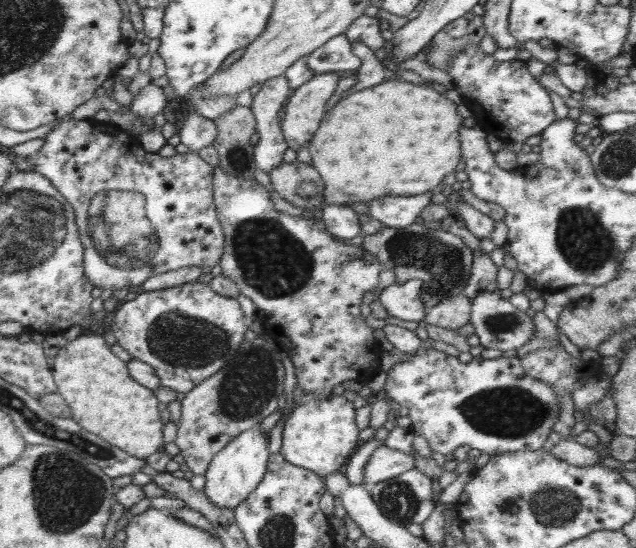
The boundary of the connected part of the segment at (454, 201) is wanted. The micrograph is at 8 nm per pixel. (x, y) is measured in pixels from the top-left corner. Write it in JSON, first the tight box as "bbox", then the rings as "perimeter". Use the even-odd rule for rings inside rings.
{"bbox":[448,192,495,238],"perimeter":[[[451,192],[448,200],[449,210],[461,217],[471,234],[477,238],[490,238],[495,228],[495,219],[475,209],[471,204],[463,201],[459,192]]]}

